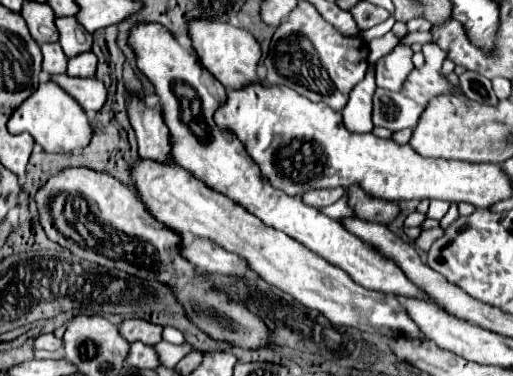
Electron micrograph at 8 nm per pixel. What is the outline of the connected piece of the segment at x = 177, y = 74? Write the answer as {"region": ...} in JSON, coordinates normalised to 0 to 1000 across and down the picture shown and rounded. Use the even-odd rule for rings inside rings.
{"region":[[[308,59],[261,64],[250,85],[250,122],[265,149],[269,186],[292,213],[304,255],[312,261],[312,282],[300,287],[281,282],[265,261],[253,261],[250,277],[253,330],[265,351],[277,420],[320,431],[324,420],[331,420],[335,378],[335,420],[347,441],[374,457],[413,505],[425,505],[429,516],[441,516],[456,537],[472,543],[483,564],[503,574],[522,601],[542,606],[565,633],[589,644],[612,676],[643,691],[643,702],[659,702],[659,713],[682,729],[694,755],[749,782],[834,793],[788,734],[788,723],[764,691],[752,691],[725,654],[706,649],[706,638],[674,617],[674,606],[659,585],[647,585],[616,553],[604,553],[589,537],[585,521],[558,521],[554,511],[542,511],[519,473],[511,473],[503,436],[476,399],[472,378],[456,356],[437,351],[417,330],[413,309],[421,287],[441,266],[441,234],[390,176],[374,128],[351,122],[339,90]],[[324,335],[331,340],[331,356]]]}

